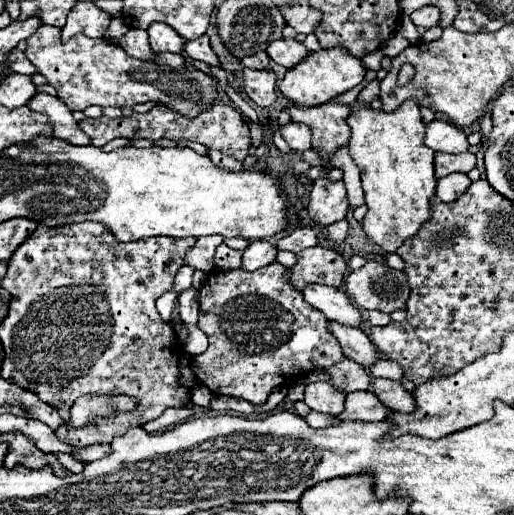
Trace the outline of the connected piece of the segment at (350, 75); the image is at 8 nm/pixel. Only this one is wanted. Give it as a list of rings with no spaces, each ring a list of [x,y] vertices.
[[[344,46],[322,48],[318,52],[310,52],[302,62],[290,68],[280,82],[280,92],[296,104],[302,106],[318,106],[332,100],[336,94],[342,94],[354,86],[358,86],[366,76],[366,68],[360,58],[352,56]]]

